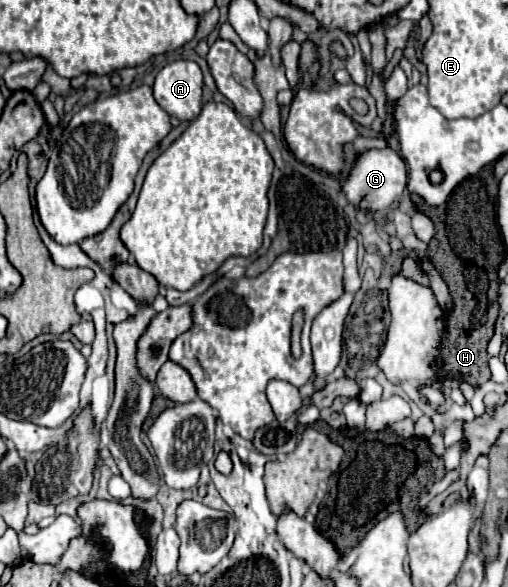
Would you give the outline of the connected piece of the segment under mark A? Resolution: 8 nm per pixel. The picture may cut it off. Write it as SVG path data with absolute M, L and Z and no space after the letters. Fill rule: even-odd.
M192 60L164 66L152 88L156 102L178 120L194 120L202 110L202 70Z

